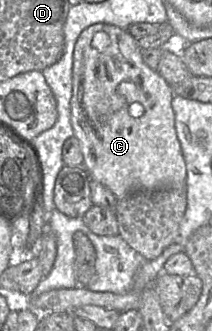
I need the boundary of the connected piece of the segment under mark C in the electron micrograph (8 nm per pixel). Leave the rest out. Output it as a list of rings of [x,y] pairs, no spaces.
[[[98,23],[86,28],[78,37],[74,48],[72,69],[72,97],[71,97],[71,124],[74,136],[79,140],[84,157],[84,167],[92,180],[96,180],[109,188],[117,199],[136,190],[173,190],[186,188],[187,169],[181,145],[175,129],[175,115],[172,108],[172,99],[175,95],[170,84],[156,71],[147,66],[142,57],[142,49],[128,29],[121,29],[114,25]]]

